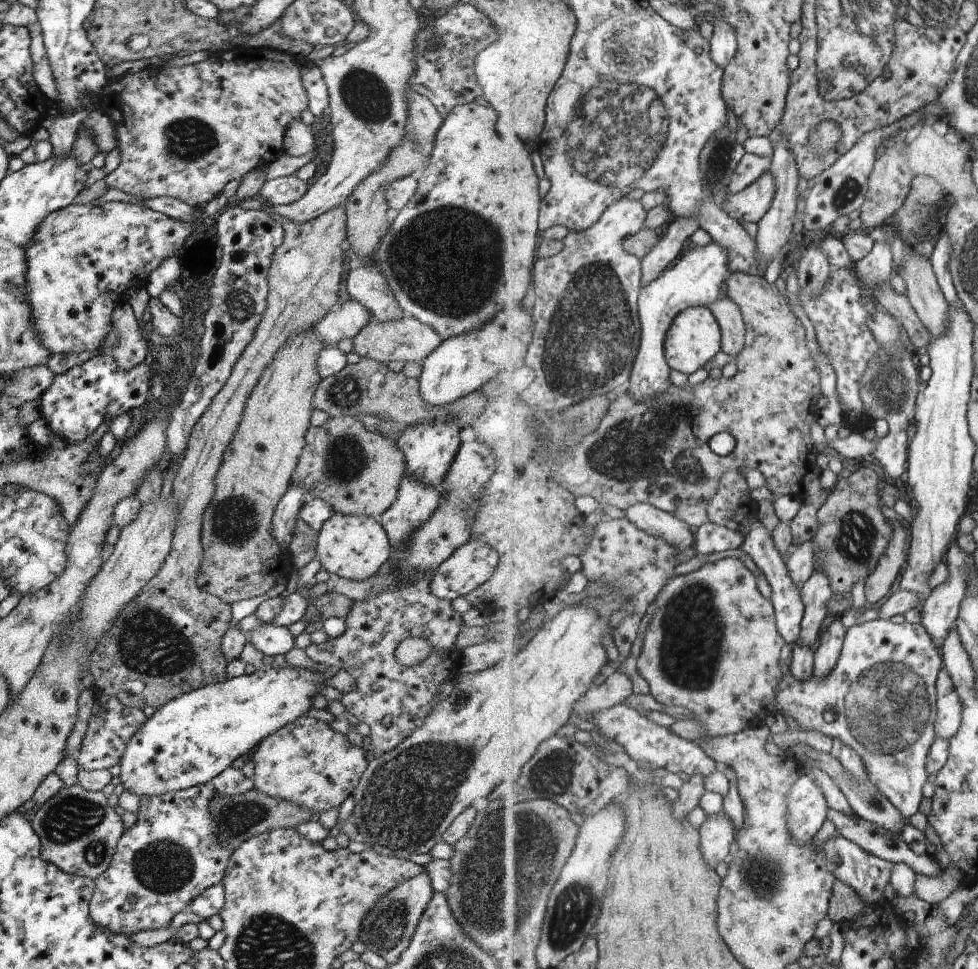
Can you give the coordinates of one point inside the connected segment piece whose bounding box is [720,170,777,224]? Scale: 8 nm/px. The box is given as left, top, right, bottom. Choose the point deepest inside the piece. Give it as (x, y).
(750, 205)

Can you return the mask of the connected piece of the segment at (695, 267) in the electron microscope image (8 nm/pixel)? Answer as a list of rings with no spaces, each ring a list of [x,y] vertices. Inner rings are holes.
[[[714,241],[705,247],[698,247],[678,258],[678,262],[648,287],[643,287],[639,298],[639,314],[642,336],[637,362],[630,376],[629,393],[637,400],[646,401],[664,395],[671,386],[671,367],[666,357],[666,336],[673,321],[691,307],[710,306],[721,296],[729,264],[725,249]]]

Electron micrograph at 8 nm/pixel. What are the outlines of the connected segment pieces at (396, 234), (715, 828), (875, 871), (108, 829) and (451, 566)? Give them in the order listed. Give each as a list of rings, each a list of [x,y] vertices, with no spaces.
[[[481,100],[454,106],[434,134],[434,141],[428,150],[428,160],[423,170],[416,174],[416,189],[409,202],[398,210],[389,230],[382,236],[373,256],[373,264],[388,284],[395,300],[402,308],[404,315],[415,317],[419,322],[429,325],[440,336],[441,340],[457,336],[477,328],[480,324],[489,322],[501,308],[522,305],[534,280],[534,266],[537,257],[537,247],[541,239],[539,210],[541,196],[539,190],[545,191],[545,183],[539,186],[539,176],[533,168],[531,152],[519,137],[500,137],[496,131],[496,112]]]
[[[723,811],[706,816],[699,827],[701,844],[706,859],[715,867],[721,860],[727,861],[727,854],[736,842],[738,828],[734,820]]]
[[[842,836],[836,838],[835,841],[829,840],[827,842],[826,854],[829,858],[830,869],[836,872],[836,877],[850,884],[863,901],[884,901],[883,892],[885,892],[885,886],[891,883],[890,880],[894,871],[891,861],[887,862],[885,859],[881,860],[881,857],[877,855],[869,854],[863,847]]]
[[[79,784],[61,787],[51,798],[37,806],[36,811],[28,819],[40,842],[41,860],[54,864],[68,875],[87,877],[91,880],[94,880],[109,866],[112,854],[116,849],[117,839],[123,832],[123,822],[112,807],[107,804],[103,793],[85,790]]]
[[[475,535],[459,548],[455,548],[449,558],[437,567],[435,574],[429,580],[429,590],[437,598],[451,601],[487,581],[497,564],[498,552]]]

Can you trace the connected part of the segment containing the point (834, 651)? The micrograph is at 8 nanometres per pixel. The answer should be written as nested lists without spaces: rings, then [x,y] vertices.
[[[837,616],[822,634],[820,644],[815,650],[815,676],[824,679],[835,670],[844,647],[847,631],[840,617]]]

